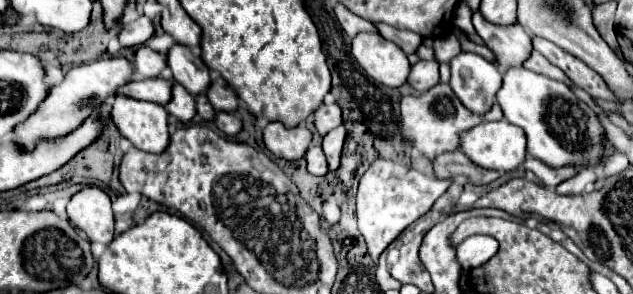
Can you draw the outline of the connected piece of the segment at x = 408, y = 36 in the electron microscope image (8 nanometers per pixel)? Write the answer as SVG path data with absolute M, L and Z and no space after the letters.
M374 23L374 27L378 29L378 33L380 33L384 39L388 39L388 41L396 43L398 47L402 47L402 51L404 51L406 55L414 53L416 47L422 43L422 37L416 35L414 31L402 31L402 29L390 27L390 25L386 25L386 23Z

